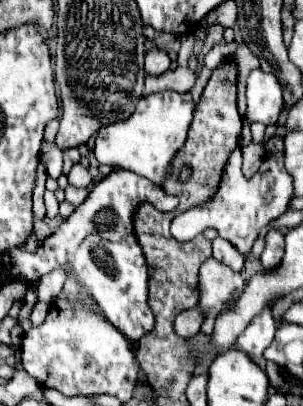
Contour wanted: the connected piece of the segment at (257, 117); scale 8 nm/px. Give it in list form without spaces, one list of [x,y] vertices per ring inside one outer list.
[[[253,70],[247,78],[247,116],[245,122],[261,122],[265,126],[275,124],[283,110],[281,84],[273,80],[271,72]]]

